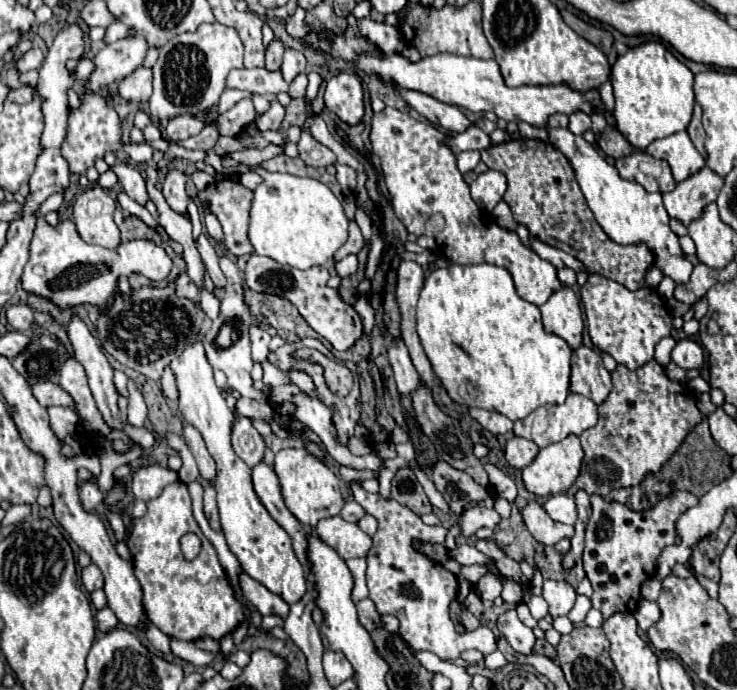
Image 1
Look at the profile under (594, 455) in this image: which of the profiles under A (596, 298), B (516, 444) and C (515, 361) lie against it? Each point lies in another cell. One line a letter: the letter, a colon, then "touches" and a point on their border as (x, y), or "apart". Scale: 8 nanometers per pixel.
A: touches (636, 368)
B: apart
C: apart

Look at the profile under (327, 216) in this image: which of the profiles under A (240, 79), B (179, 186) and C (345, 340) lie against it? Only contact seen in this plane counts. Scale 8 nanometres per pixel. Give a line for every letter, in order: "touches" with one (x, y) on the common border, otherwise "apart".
A: apart
B: apart
C: touches (281, 263)

